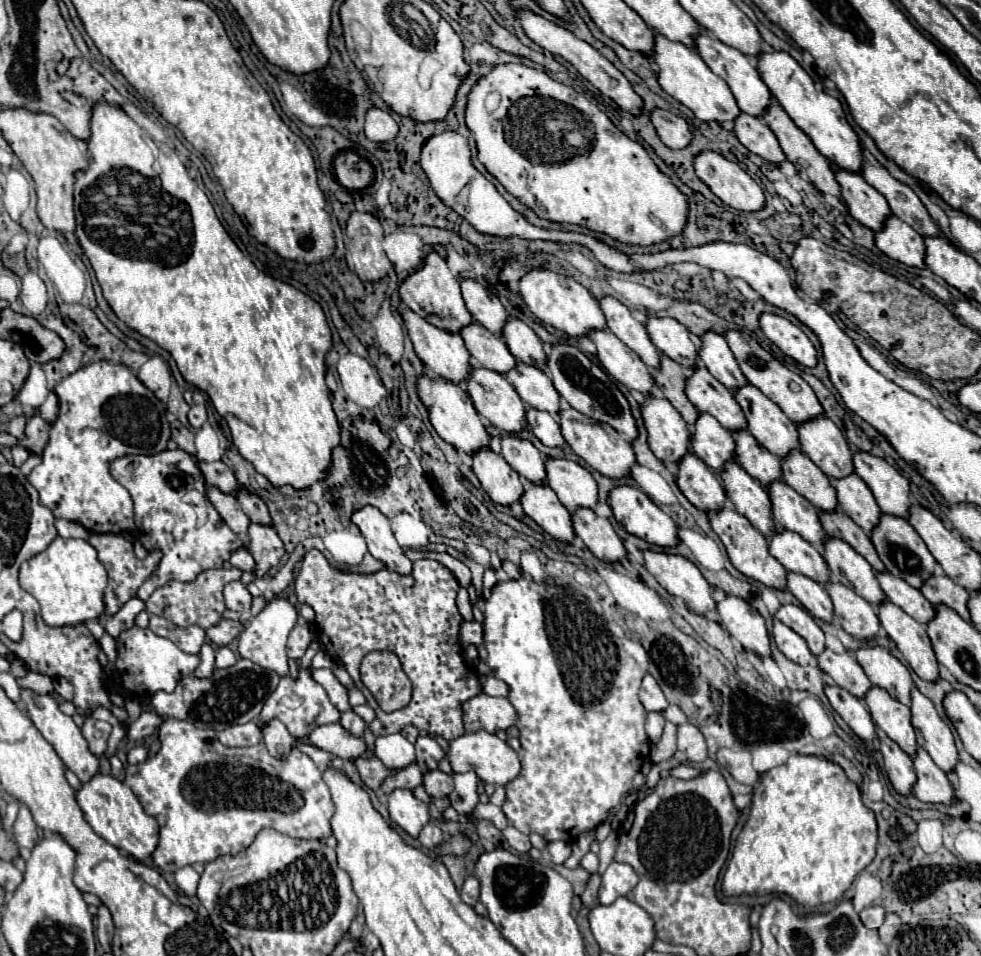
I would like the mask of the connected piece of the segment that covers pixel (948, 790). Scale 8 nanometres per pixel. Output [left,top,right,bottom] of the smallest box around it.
[912,747,952,803]

